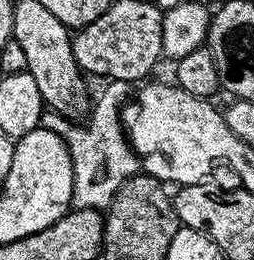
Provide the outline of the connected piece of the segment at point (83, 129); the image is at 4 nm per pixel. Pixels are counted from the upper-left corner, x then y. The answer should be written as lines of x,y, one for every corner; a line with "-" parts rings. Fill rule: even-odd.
108,81
101,91
83,123
66,119
62,115
45,111
40,120
40,128
54,131
70,151
74,167
74,191
72,205
78,209
107,210
112,204
112,196
120,190
126,177
135,177
138,172
138,158
132,151
122,124
122,110
129,104
129,82
-
121,108
121,109
120,109
-
121,113
121,121
120,121

